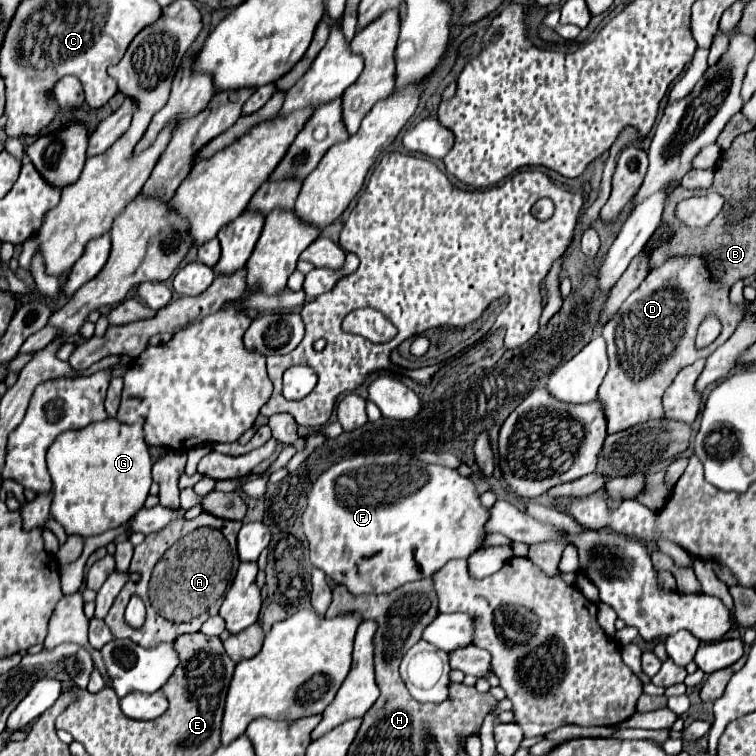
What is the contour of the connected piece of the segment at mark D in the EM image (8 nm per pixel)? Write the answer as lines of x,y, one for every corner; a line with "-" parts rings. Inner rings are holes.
677,256
677,258
671,258
671,260
667,260
663,266
659,266
659,268
655,268
655,270
651,270
649,272
649,276
641,282
641,286
623,302
623,306
619,308
619,312
617,312
617,316
615,318
611,318
607,324
605,324
605,328
603,328
603,338
605,338
605,342
607,342
607,356
609,356
609,372
607,372
607,376
603,378
603,384
599,386
599,392
597,392
597,402
603,406
603,412
605,412
605,420
607,420
607,434
615,434
615,432
621,432
621,430
625,430
625,428
631,428
631,426
635,426
635,424
641,424
641,422
647,422
647,420
657,420
657,418
663,418
663,406
661,406
661,396
663,396
663,392
665,392
665,388
671,384
671,380
677,376
677,372
681,370
681,368
685,368
687,364
693,364
695,360
699,360
699,358
707,358
709,354
713,354
725,340
729,340
729,336
735,332
735,328
737,328
737,324
743,320
743,312
741,312
741,308
731,308
729,306
729,288
723,288
719,282
713,282
711,280
711,274
707,272
707,266
705,266
705,260
703,258
699,258
699,256
-
709,314
715,314
717,318
719,318
719,322
721,322
721,326
723,326
723,330
721,330
721,334
717,336
717,340
713,342
713,344
709,344
709,346
705,346
705,348
697,348
695,346
695,336
697,336
697,328
701,326
701,322
709,316

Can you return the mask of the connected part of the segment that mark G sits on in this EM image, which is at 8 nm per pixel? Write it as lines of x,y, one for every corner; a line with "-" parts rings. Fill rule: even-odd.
107,418
103,422
93,422
91,426
79,430
65,430
49,446
47,468
53,480
51,518
55,518
67,534
81,534
83,538
95,536
125,524
135,512
139,512
149,494
153,466
149,444
143,438
143,422
143,418
135,424
125,424
117,418

